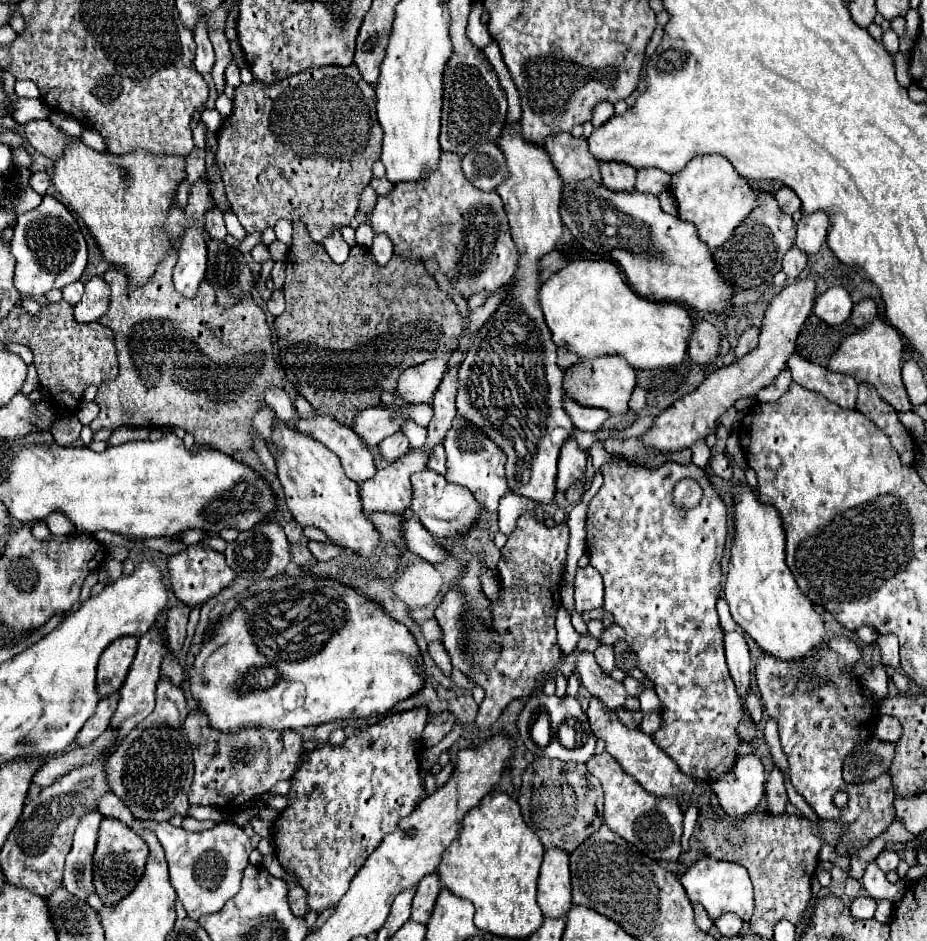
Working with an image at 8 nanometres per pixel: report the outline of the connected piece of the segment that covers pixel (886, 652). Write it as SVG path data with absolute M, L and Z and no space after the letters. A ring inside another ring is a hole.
M880 635L876 639L876 645L880 647L880 655L882 655L882 665L886 667L898 667L898 637L896 635Z

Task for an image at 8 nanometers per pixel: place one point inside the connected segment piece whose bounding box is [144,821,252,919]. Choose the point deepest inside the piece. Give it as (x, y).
(206, 868)

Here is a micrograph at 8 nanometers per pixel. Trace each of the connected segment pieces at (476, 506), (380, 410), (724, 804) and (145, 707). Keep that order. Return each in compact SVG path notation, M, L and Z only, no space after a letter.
M424 469L412 475L412 491L414 491L412 503L410 503L412 513L418 515L422 525L438 539L448 539L448 537L470 533L480 523L480 515L484 513L482 503L478 503L474 495L468 493L466 487L448 483L444 475L438 475L430 469Z
M376 405L362 411L362 415L356 417L352 429L364 439L364 443L374 447L380 445L386 437L398 433L406 421L410 421L410 415L394 413L386 405Z
M740 755L736 767L718 783L710 783L718 797L722 811L730 817L744 817L752 813L764 797L766 773L756 755Z
M152 627L146 635L142 635L138 639L138 653L128 671L124 687L120 689L120 703L118 703L116 715L112 717L112 723L110 723L112 729L120 731L120 741L132 731L132 727L136 727L148 713L152 713L154 699L156 699L156 685L160 681L160 665L162 665L162 659L166 657L166 653L168 653L168 649L164 645L164 639L162 639L162 633L158 627Z

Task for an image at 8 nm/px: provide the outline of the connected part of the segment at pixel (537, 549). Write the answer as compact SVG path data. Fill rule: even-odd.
M522 515L516 529L502 547L498 577L502 603L492 603L494 627L506 631L488 631L466 607L456 587L452 587L436 607L436 619L444 631L444 647L452 665L486 691L470 737L478 739L502 715L514 699L534 695L548 677L554 677L562 663L562 649L556 639L556 611L560 607L560 577L566 567L568 525L560 523L548 529L532 515Z

